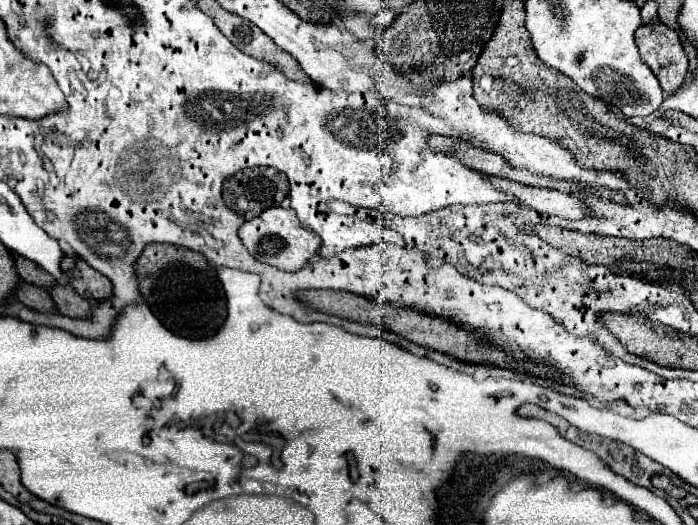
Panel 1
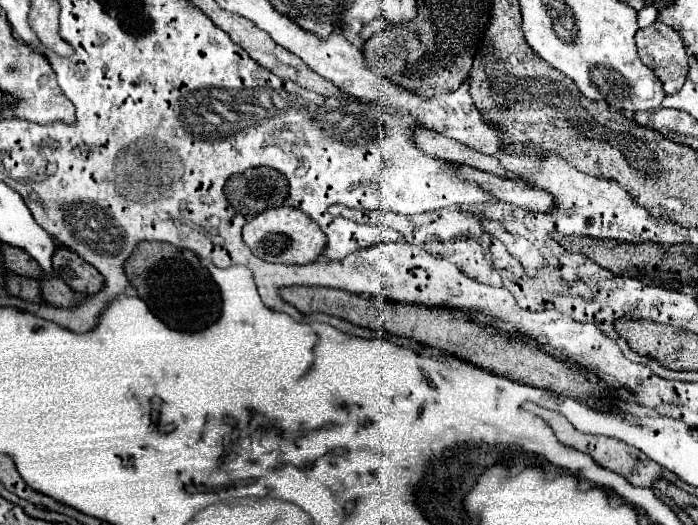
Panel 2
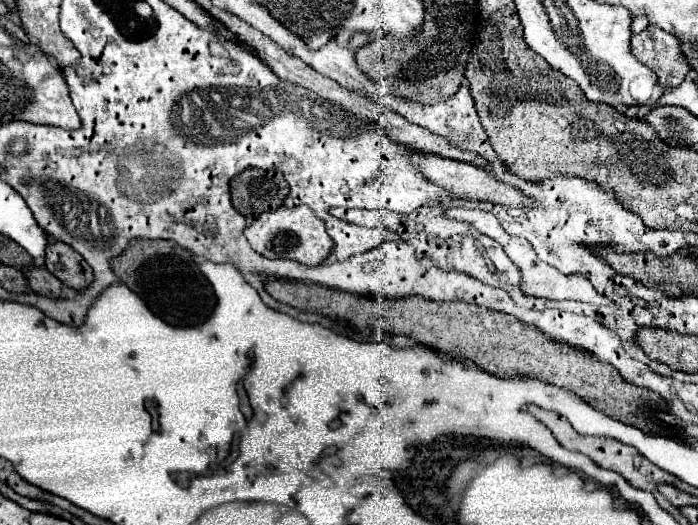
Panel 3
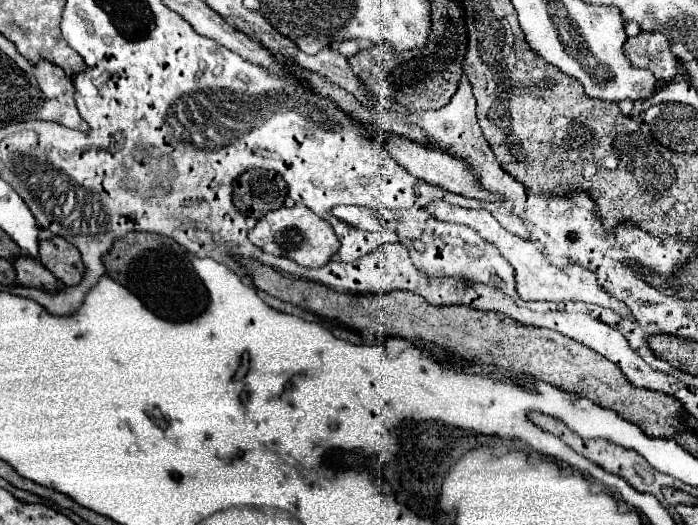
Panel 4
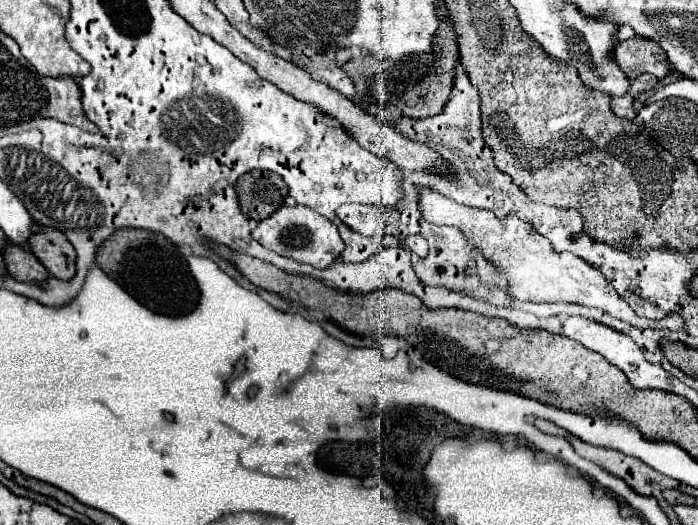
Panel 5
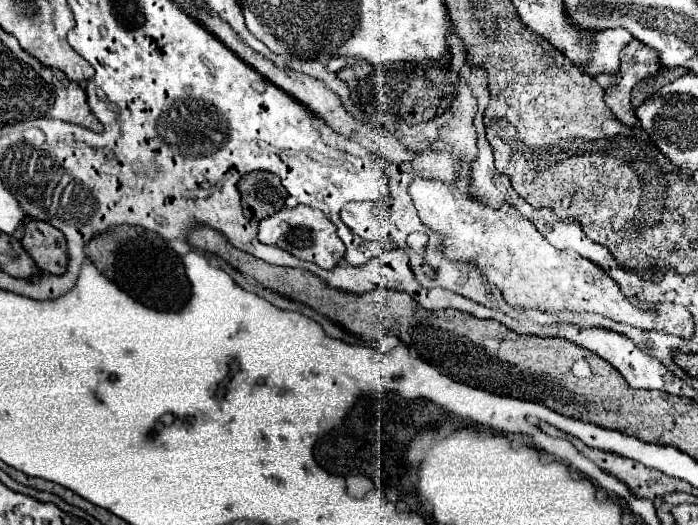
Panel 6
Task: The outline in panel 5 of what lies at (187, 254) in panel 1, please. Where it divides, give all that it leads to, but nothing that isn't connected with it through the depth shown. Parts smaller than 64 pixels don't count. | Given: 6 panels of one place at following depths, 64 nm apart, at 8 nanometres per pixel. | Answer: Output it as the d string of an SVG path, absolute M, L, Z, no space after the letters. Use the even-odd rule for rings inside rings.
M142 228L116 230L96 250L96 264L106 272L106 276L126 288L130 296L158 314L180 316L188 314L196 306L198 288L188 272L186 258L174 248L168 238L158 232L148 232Z

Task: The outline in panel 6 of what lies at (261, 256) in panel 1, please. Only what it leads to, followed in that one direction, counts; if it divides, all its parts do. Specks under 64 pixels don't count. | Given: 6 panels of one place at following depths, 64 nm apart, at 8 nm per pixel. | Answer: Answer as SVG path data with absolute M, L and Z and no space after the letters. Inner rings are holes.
M308 206L284 208L284 210L264 218L264 220L260 220L258 240L264 244L274 244L300 260L314 262L314 264L328 268L328 270L332 270L346 254L344 242L336 234L336 226L320 210L308 208Z

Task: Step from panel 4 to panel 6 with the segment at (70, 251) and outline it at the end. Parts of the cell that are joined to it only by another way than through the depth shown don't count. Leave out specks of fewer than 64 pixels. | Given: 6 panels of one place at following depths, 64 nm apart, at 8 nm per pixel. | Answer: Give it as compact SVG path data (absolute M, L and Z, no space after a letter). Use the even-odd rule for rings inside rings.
M24 220L22 222L22 246L30 254L30 258L38 264L42 272L64 274L66 272L66 240L60 230L42 220Z

